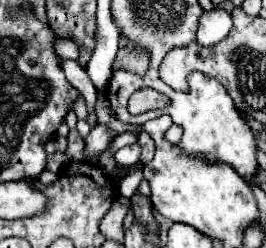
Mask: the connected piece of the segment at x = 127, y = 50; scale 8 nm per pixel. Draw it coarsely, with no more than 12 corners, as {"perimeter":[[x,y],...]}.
{"perimeter":[[120,37],[112,69],[146,73],[148,53]]}

